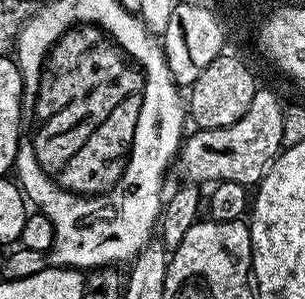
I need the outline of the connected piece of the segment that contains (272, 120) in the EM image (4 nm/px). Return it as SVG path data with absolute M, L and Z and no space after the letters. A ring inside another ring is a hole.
M256 89L253 102L233 125L225 128L199 128L184 139L173 165L173 174L175 172L181 178L180 181L194 184L231 181L248 188L258 185L270 163L282 151L284 109L273 91Z

